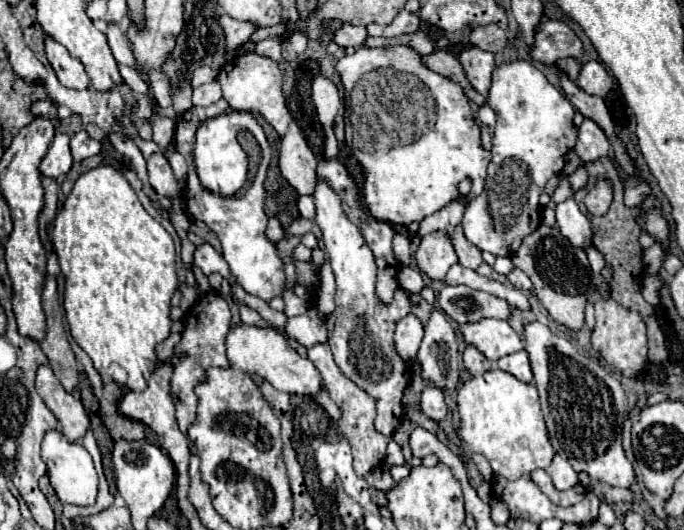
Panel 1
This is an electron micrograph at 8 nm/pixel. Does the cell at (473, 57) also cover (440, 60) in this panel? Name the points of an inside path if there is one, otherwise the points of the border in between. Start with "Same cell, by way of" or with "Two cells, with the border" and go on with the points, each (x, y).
Two cells, with the border (458, 57), (471, 85), (476, 89), (476, 92), (486, 97)

